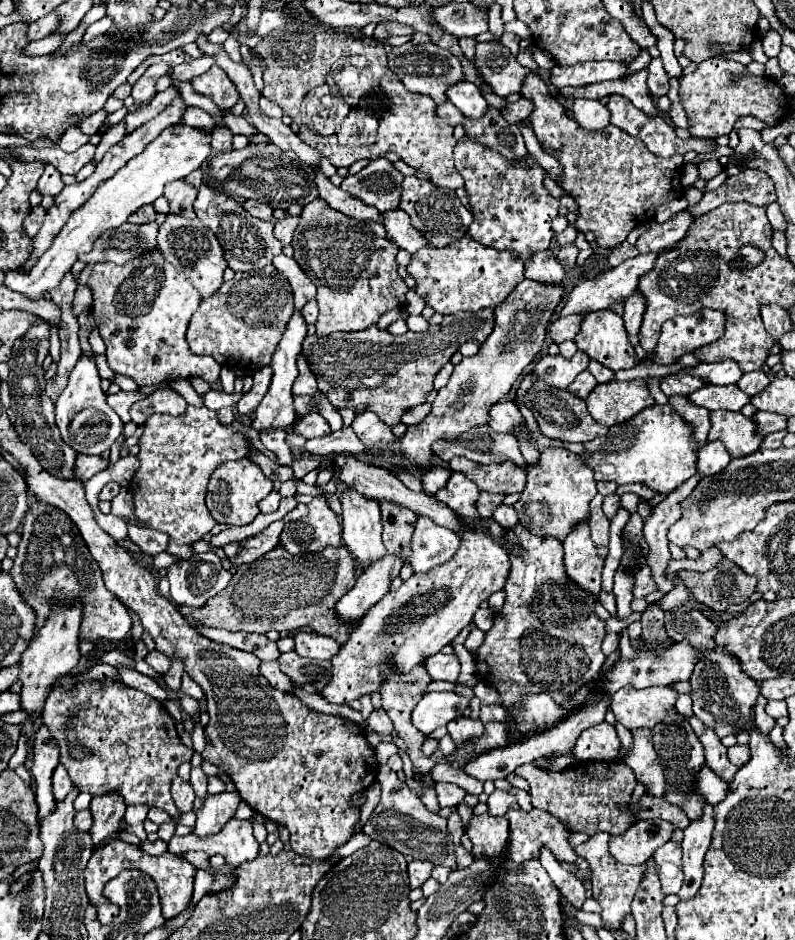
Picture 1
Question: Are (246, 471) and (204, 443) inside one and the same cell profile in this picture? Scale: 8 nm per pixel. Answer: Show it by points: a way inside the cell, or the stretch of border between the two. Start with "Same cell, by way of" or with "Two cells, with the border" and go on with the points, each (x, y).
Two cells, with the border (217, 523), (212, 518), (205, 501), (211, 475), (216, 470), (217, 465), (222, 465), (229, 461), (238, 461), (247, 457)

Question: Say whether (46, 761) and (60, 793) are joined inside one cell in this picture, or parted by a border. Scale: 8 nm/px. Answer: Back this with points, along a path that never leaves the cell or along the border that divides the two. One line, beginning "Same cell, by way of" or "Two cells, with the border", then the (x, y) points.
Two cells, with the border (55, 800), (54, 795), (52, 794), (51, 781), (53, 778), (54, 768), (56, 768), (56, 766), (59, 763)

